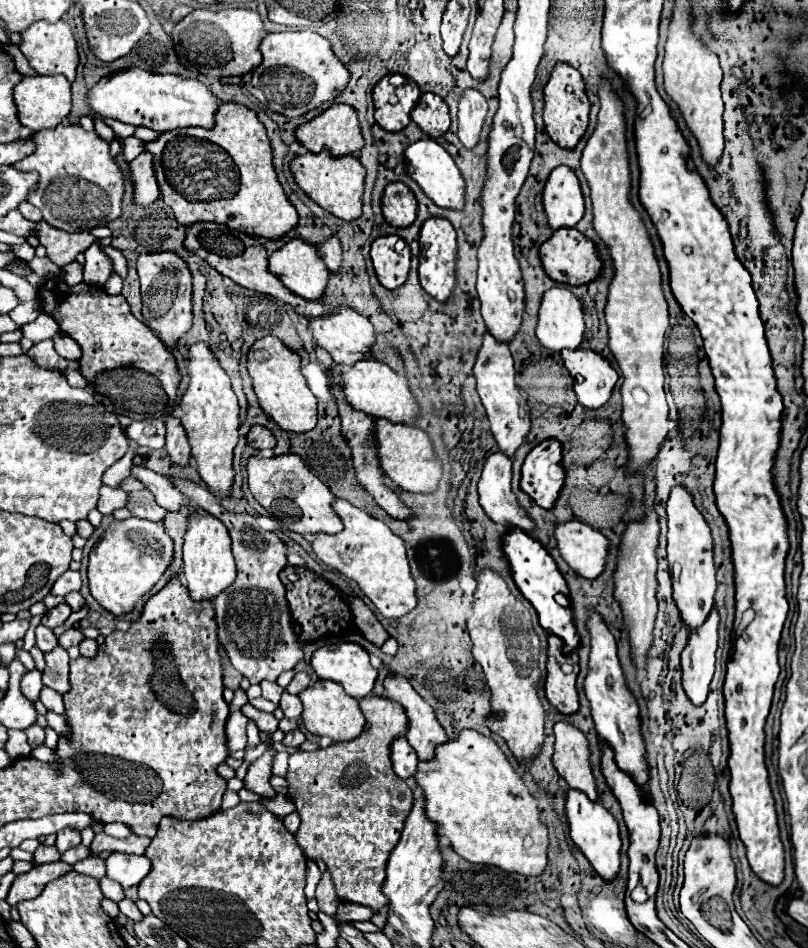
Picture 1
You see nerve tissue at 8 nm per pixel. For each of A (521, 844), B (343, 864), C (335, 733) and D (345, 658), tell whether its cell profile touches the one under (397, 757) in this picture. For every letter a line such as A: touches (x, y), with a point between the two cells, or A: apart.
A: touches (416, 768)
B: touches (389, 758)
C: apart
D: apart

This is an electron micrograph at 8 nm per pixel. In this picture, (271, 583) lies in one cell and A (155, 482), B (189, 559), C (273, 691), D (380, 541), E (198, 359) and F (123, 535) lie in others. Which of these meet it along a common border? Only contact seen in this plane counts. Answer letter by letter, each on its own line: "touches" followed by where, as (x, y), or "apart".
A: touches (180, 491)
B: touches (231, 544)
C: touches (267, 680)
D: apart
E: touches (211, 490)
F: apart

